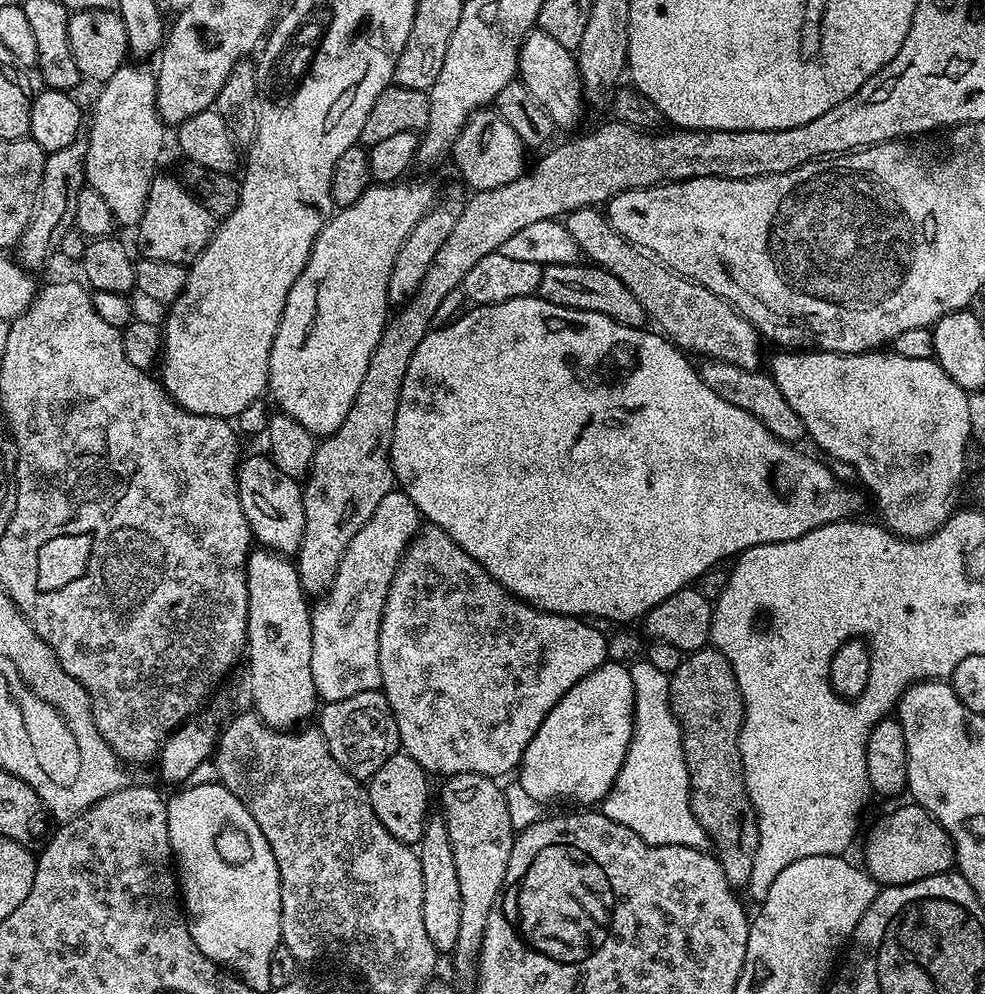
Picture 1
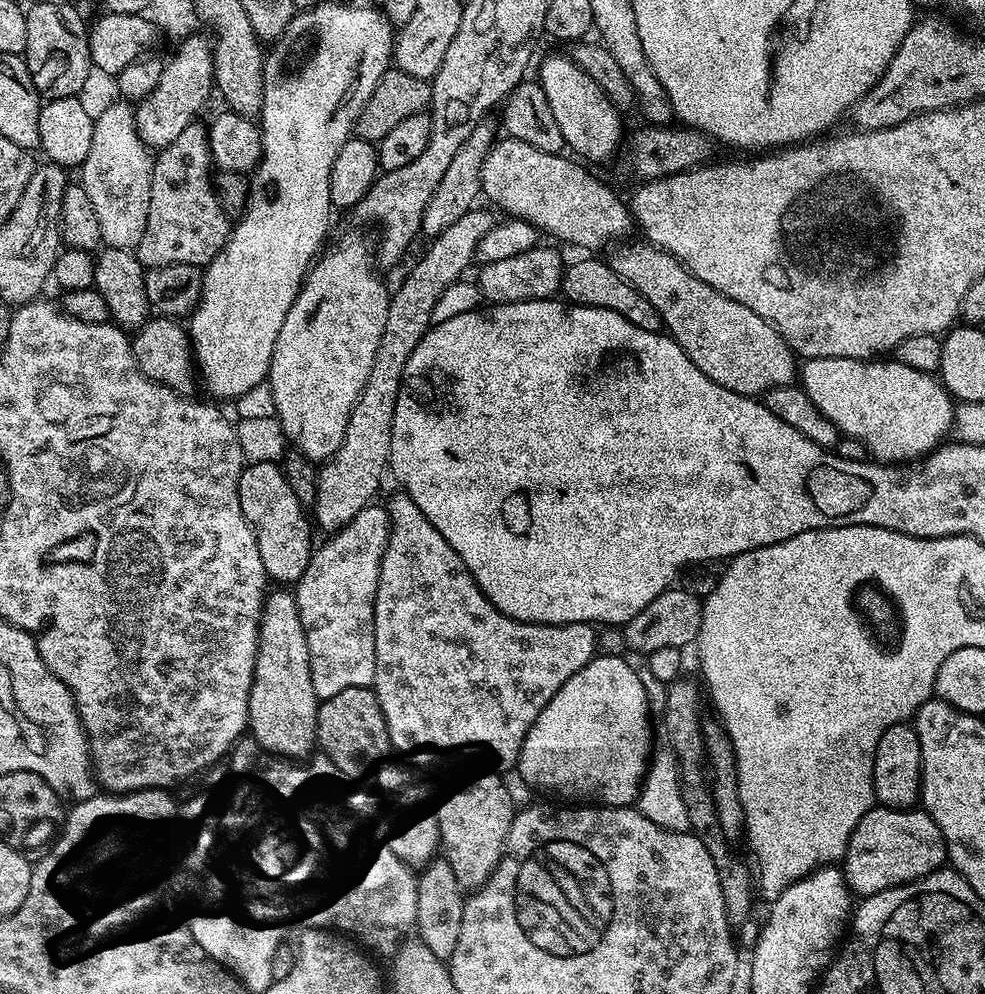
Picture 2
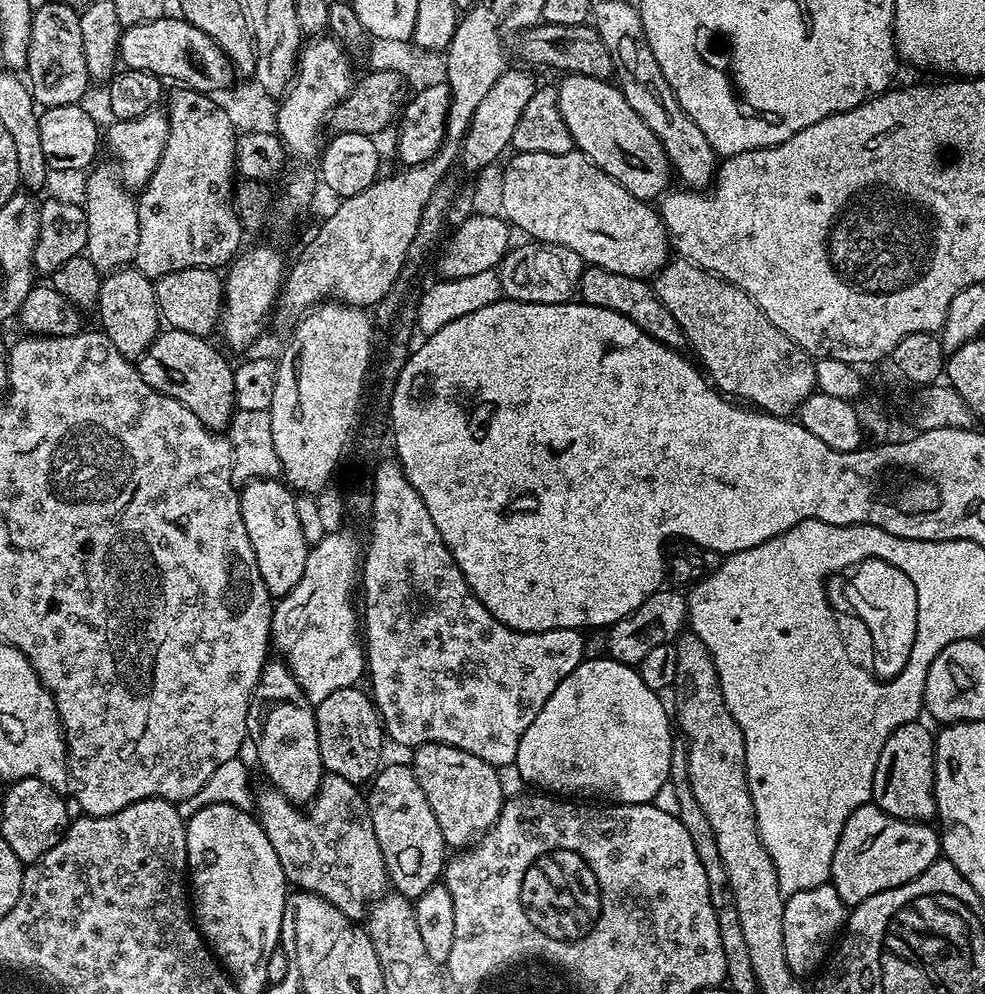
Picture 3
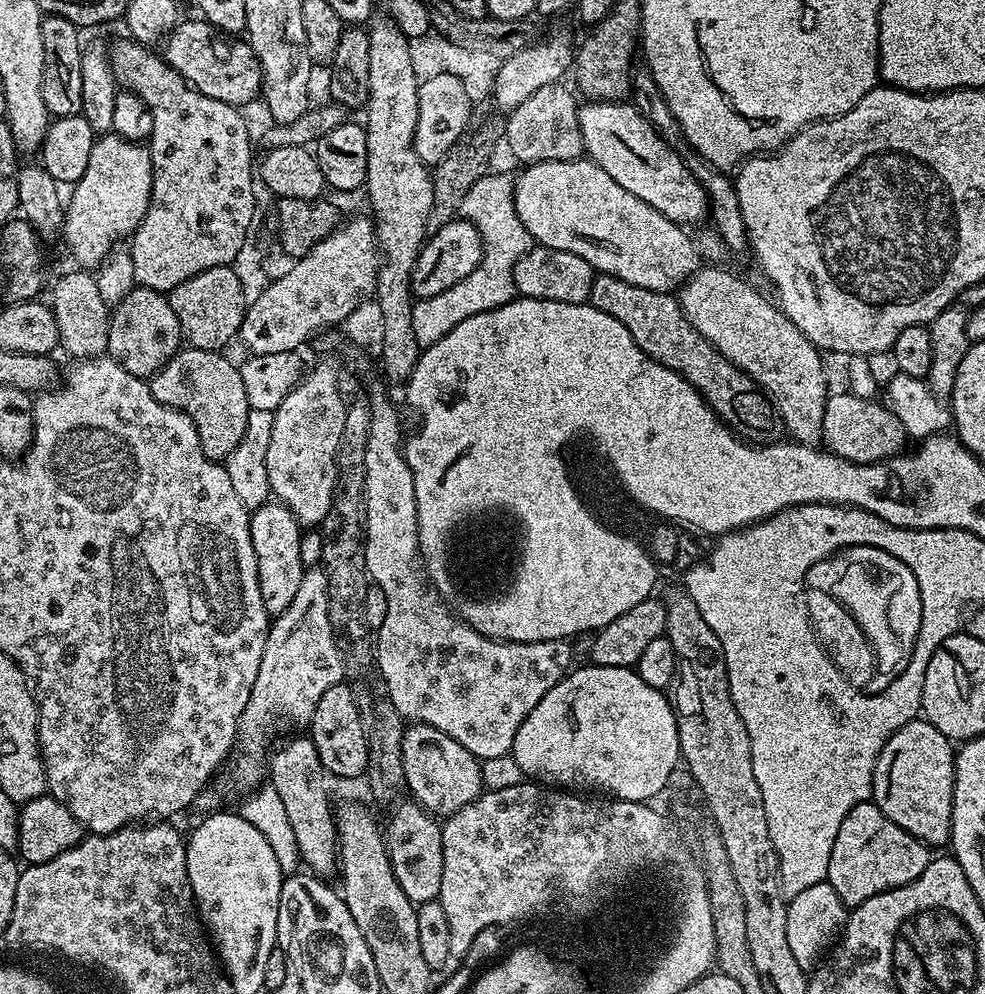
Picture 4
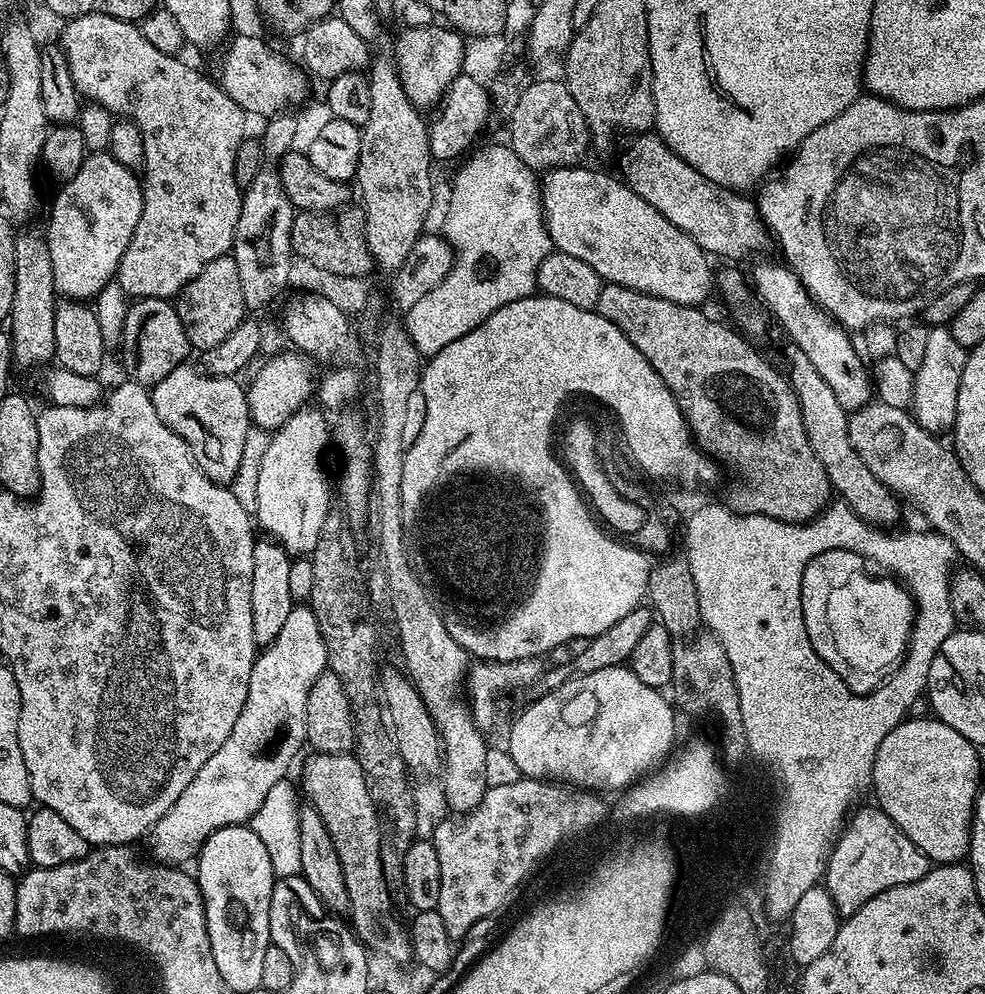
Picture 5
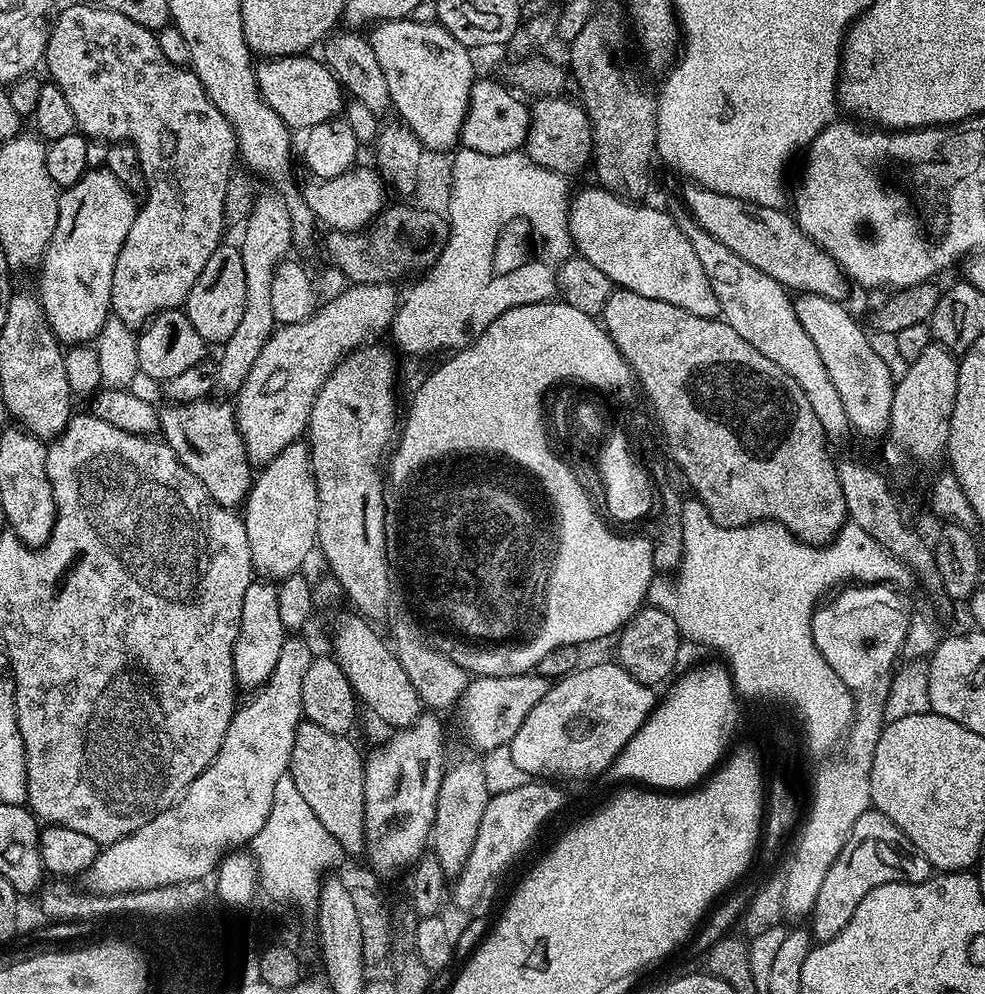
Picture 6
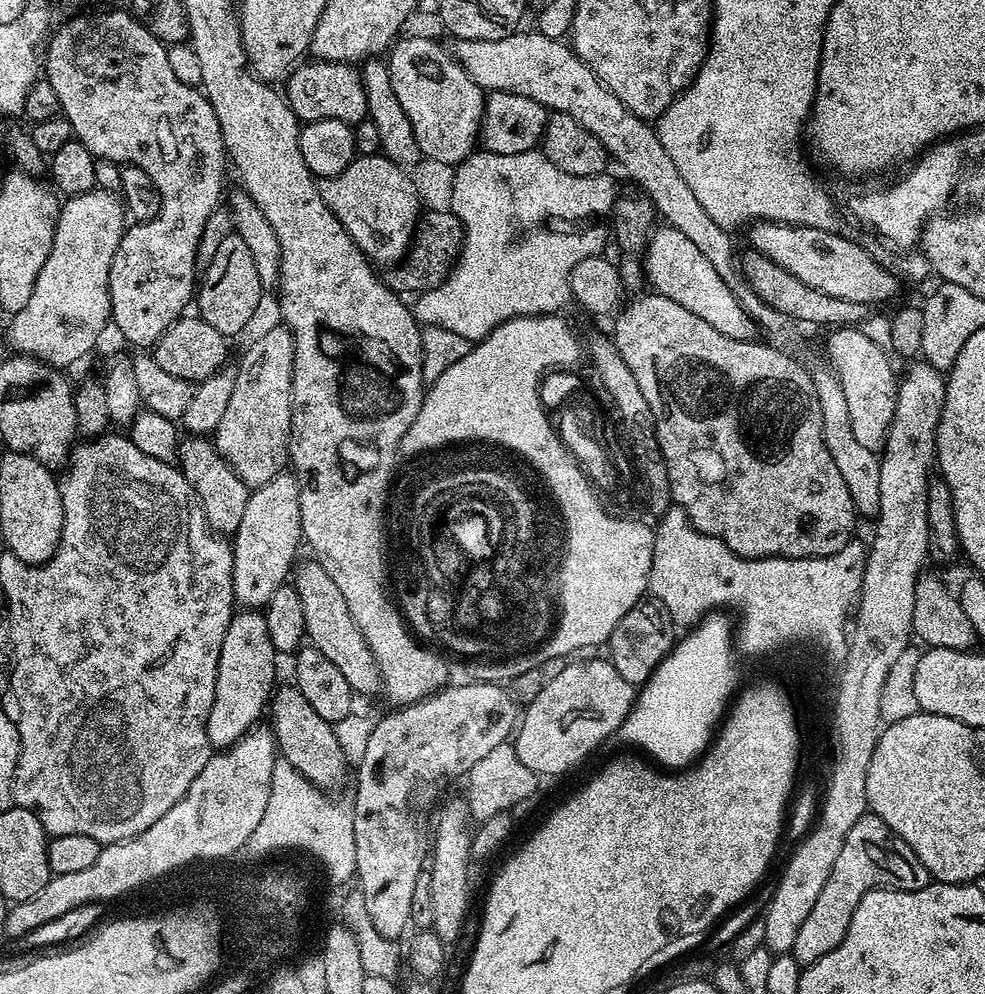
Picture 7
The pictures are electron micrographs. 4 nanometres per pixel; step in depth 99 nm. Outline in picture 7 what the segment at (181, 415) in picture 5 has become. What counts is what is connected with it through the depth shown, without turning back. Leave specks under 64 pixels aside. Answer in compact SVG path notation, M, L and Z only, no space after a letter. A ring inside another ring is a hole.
M192 436L179 445L178 467L190 482L194 494L200 500L202 510L206 514L213 532L228 538L236 533L242 523L242 513L246 510L246 502L250 495L247 484L238 478L238 474L218 454L215 443L202 436Z

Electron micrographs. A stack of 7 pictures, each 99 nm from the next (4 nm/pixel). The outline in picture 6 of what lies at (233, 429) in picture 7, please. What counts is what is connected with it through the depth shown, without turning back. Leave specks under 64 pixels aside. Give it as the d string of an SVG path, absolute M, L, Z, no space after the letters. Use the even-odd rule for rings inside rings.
M349 283L347 287L345 292L338 293L324 309L321 307L316 310L307 320L279 325L262 346L262 354L258 354L250 374L246 374L246 382L242 382L239 392L235 393L236 431L240 433L240 441L244 443L249 464L269 464L282 450L286 450L286 446L297 443L308 431L310 410L318 390L324 385L325 376L329 376L348 353L367 345L375 337L372 336L375 332L387 333L391 329L398 307L395 283Z

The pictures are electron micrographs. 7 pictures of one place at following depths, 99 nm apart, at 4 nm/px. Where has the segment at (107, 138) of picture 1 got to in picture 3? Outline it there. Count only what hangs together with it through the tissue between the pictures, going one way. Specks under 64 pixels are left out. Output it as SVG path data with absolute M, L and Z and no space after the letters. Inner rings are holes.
M96 166L87 173L88 181L84 184L82 207L88 219L88 241L84 247L90 262L101 274L115 272L118 268L127 268L135 261L138 254L138 218L137 197L125 187L115 167Z

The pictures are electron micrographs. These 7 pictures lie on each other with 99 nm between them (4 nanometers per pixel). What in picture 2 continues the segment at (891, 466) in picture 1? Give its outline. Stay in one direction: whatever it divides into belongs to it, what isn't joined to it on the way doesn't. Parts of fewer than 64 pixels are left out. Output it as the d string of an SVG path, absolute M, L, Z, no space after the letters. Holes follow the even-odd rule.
M814 358L813 360L805 359L802 367L798 372L799 387L804 389L804 393L810 398L810 402L814 402L814 406L818 406L818 410L826 419L836 427L837 433L841 437L849 436L852 440L857 440L858 443L864 444L864 448L869 457L873 461L882 464L907 464L915 462L928 455L934 448L940 447L945 443L944 436L953 431L954 428L954 400L943 383L931 372L919 372L918 370L910 370L910 366L900 364L894 358L873 358L870 360L855 360L854 358Z

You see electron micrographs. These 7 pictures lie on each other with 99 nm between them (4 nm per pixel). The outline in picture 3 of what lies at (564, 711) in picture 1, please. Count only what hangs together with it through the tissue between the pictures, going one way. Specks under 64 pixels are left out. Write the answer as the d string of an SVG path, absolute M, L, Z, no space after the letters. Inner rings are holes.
M585 658L580 665L573 670L564 681L558 686L558 690L554 690L554 694L550 694L550 698L546 698L546 706L542 706L542 710L538 710L538 718L534 718L534 722L530 722L526 734L522 734L522 742L518 742L518 754L516 755L515 764L518 766L518 774L522 774L525 785L534 787L536 790L543 790L548 794L572 794L568 792L585 792L588 798L603 798L608 802L618 804L650 804L653 803L658 794L658 790L662 790L662 786L669 783L668 771L670 770L670 754L672 753L672 745L674 737L672 737L672 728L674 732L674 724L670 719L670 712L664 709L661 693L650 690L650 686L646 686L646 682L642 682L639 671L631 664L623 664L611 658L601 658L599 660L590 660Z

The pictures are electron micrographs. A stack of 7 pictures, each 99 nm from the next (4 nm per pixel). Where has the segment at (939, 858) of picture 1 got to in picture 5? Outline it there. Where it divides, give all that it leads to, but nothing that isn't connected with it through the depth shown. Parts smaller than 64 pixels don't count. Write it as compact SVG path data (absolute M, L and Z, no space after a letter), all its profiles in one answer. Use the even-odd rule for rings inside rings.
M871 807L864 808L861 812L851 813L852 821L850 816L847 823L843 825L842 831L835 837L826 861L826 871L822 880L841 918L855 914L862 906L866 906L866 902L870 902L870 898L882 894L882 890L918 882L918 878L925 876L930 867L928 857L922 854L922 850L918 850L918 846L914 846L914 842L910 842L910 838L906 838L906 834L902 834L900 827L887 814L881 812L879 807Z

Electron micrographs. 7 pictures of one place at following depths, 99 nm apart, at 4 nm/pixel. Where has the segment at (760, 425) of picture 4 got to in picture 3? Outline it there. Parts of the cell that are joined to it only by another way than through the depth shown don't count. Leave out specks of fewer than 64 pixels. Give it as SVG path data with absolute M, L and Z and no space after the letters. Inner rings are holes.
M588 266L585 267L580 279L578 296L583 303L590 306L602 306L606 310L614 310L630 318L630 322L634 322L638 330L650 334L650 338L654 338L659 344L666 345L667 348L679 349L685 343L678 322L674 322L674 314L670 314L670 310L662 306L662 302L656 297L656 291L652 289L647 279L626 274L614 274L614 270Z

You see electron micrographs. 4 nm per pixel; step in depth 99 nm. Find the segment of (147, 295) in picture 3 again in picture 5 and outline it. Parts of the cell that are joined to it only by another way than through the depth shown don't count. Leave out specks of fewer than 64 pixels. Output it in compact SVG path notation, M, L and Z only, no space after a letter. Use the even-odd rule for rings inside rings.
M146 298L129 303L126 326L122 326L118 349L120 360L124 363L125 370L128 371L127 379L129 381L145 386L162 382L162 378L166 378L166 374L170 374L170 370L174 370L179 364L185 363L189 359L188 352L190 353L190 345L186 338L186 330L182 330L182 322L176 313L175 303L158 298Z

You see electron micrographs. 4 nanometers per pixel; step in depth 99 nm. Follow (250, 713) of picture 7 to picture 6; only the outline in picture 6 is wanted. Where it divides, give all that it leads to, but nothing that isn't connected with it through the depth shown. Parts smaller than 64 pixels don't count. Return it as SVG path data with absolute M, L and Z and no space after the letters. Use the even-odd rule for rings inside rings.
M263 578L253 579L252 584L246 586L246 598L242 598L242 618L240 619L238 638L234 642L234 674L236 683L241 689L259 690L267 682L270 674L274 674L274 666L278 666L278 654L282 654L285 639L286 629L282 626L282 617L278 615L276 584Z

